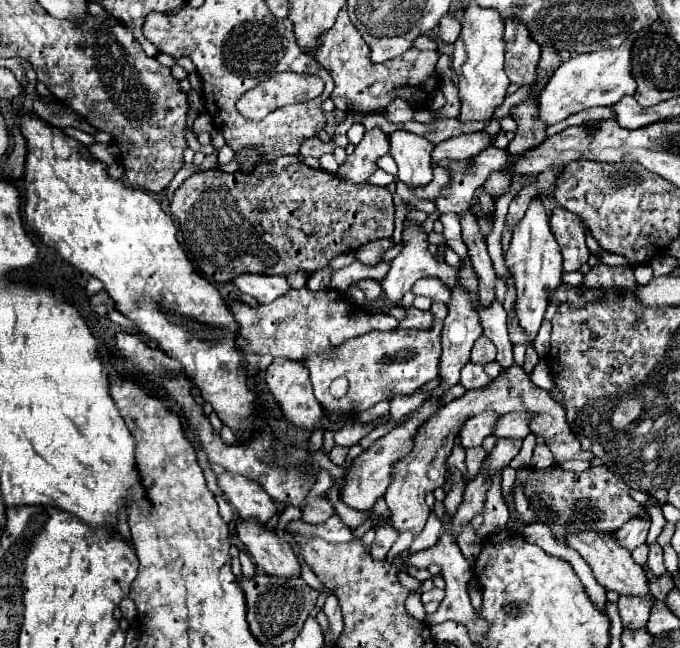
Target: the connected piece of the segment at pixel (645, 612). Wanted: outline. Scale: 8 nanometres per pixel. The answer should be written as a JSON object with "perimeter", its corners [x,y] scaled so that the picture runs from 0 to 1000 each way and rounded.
{"perimeter":[[[912,920],[909,926],[909,944],[915,954],[915,966],[926,969],[926,972],[944,972],[953,963],[953,951],[956,951],[956,929],[944,926],[944,923],[921,923]]]}

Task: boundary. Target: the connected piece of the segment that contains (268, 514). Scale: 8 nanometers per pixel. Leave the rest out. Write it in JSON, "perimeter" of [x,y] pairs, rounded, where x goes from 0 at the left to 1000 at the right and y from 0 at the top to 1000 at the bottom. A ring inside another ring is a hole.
{"perimeter":[[[326,728],[321,735],[321,750],[329,756],[335,775],[356,802],[376,799],[382,809],[391,809],[391,802],[397,802],[409,790],[406,775],[388,759],[379,744],[368,738]]]}

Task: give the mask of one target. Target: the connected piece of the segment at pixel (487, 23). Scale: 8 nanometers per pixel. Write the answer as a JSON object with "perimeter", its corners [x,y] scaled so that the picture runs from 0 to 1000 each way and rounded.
{"perimeter":[[[691,6],[679,22],[679,49],[668,65],[668,86],[665,105],[674,114],[674,136],[676,136],[676,188],[718,188],[729,167],[744,151],[744,136],[750,123],[741,111],[741,31],[729,15],[706,12]]]}

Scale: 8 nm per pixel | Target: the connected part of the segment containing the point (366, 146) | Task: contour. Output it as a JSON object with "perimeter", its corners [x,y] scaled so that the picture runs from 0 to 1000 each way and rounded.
{"perimeter":[[[547,198],[535,207],[518,241],[500,253],[497,272],[518,281],[538,281],[538,275],[553,262],[553,247],[565,238],[571,238],[571,210],[559,198]]]}

